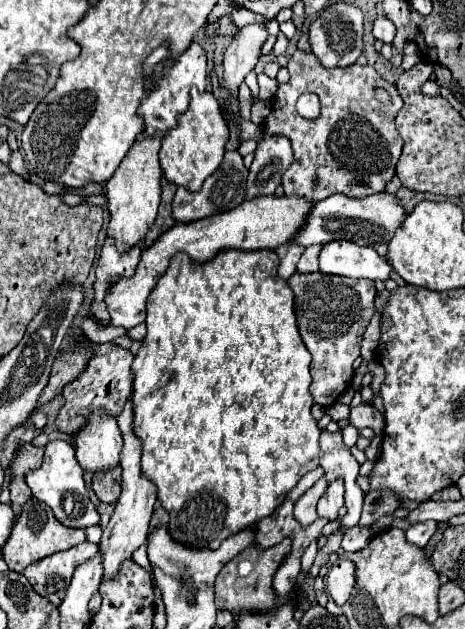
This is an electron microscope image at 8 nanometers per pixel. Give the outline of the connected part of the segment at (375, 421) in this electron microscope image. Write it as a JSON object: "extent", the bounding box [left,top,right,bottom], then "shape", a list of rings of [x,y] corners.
{"extent":[348,404,384,436],"shape":[[[368,404],[350,408],[348,422],[350,422],[350,426],[354,426],[358,430],[372,428],[376,432],[376,436],[382,436],[382,432],[384,432],[384,416],[374,406],[368,406]]]}

